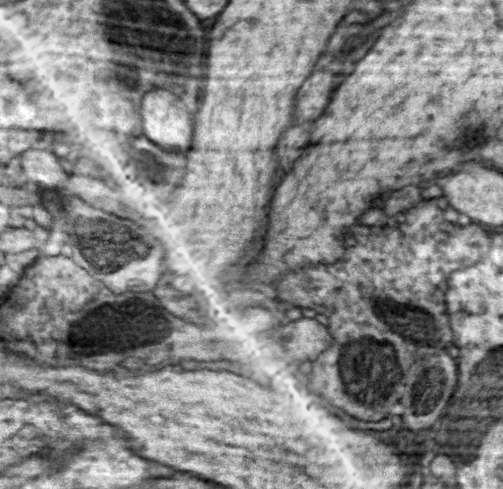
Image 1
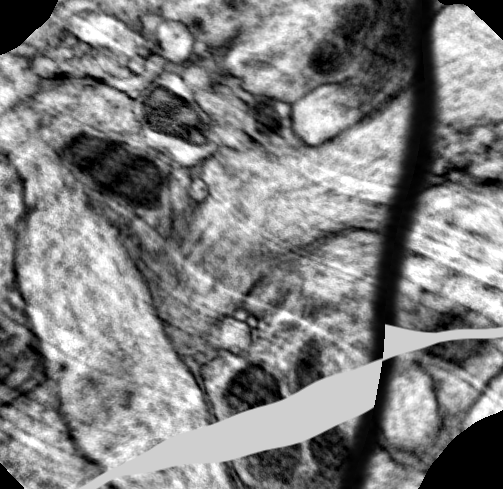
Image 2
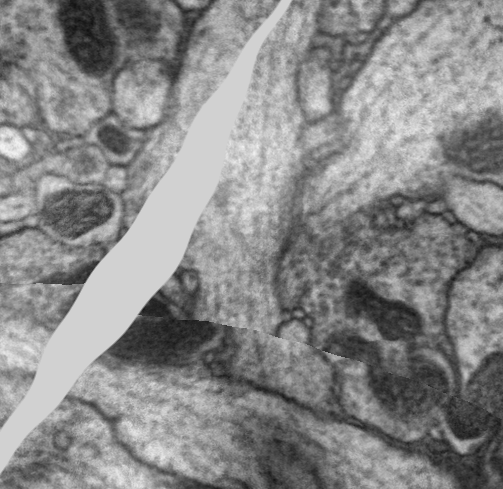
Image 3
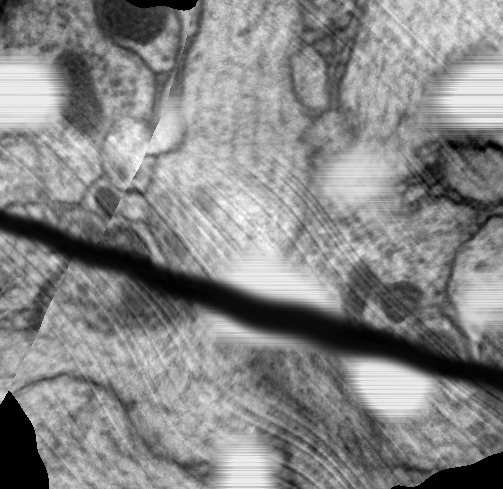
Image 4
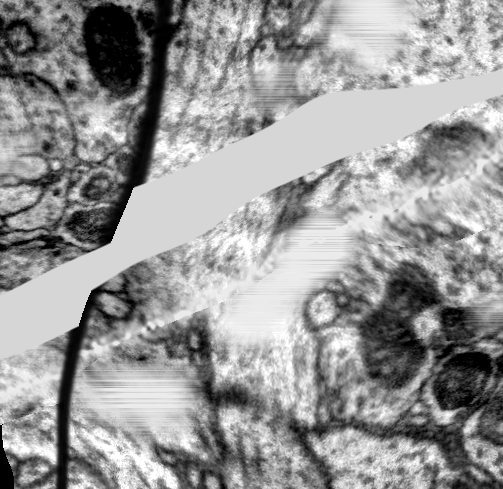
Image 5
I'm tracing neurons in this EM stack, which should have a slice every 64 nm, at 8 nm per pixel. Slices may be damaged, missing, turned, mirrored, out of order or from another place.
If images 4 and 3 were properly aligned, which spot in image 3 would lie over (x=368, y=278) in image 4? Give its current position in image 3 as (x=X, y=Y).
(x=362, y=287)

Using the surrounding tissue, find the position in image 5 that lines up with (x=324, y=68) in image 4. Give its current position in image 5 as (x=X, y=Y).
(x=279, y=61)

